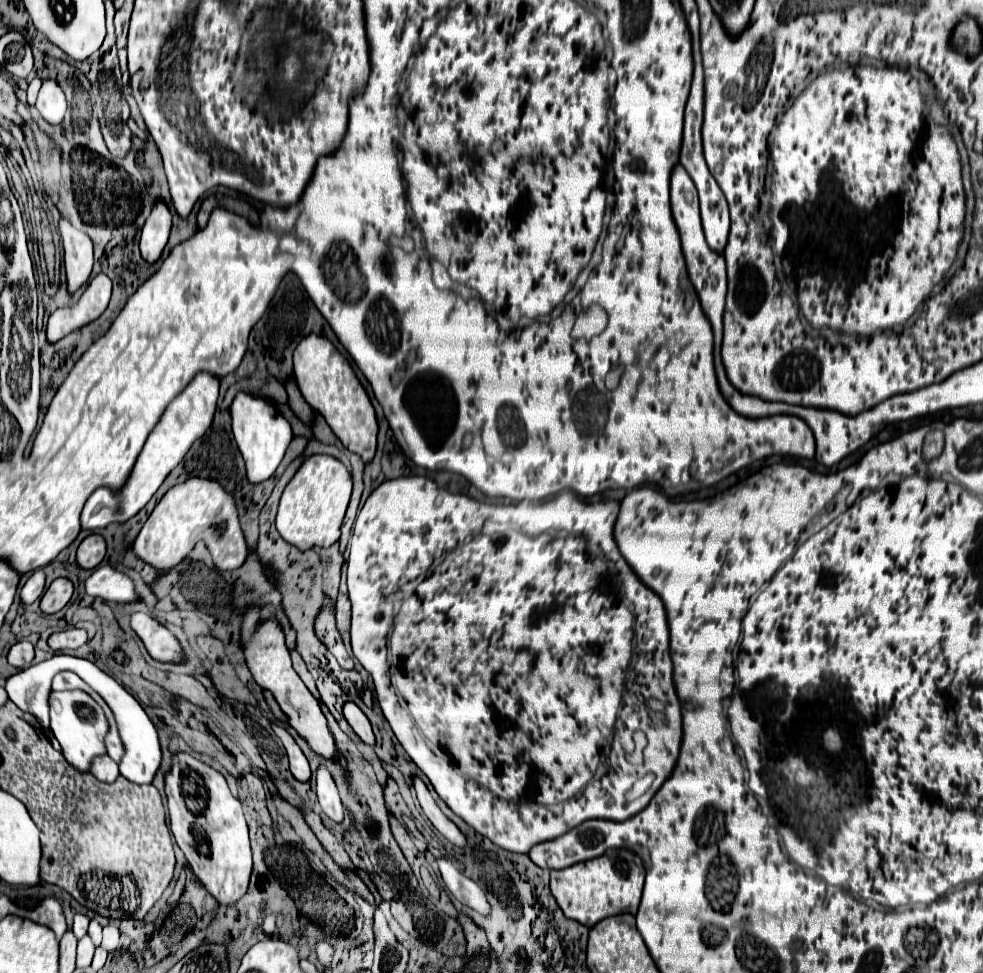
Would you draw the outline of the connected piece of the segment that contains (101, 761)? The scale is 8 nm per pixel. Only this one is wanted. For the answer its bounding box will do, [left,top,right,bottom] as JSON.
[89,755,119,783]

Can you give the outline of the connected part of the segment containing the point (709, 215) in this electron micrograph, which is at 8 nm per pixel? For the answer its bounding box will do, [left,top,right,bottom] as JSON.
[679,155,729,253]

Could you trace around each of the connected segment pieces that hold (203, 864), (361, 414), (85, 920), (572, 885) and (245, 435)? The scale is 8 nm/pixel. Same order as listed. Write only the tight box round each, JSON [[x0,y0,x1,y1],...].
[[165,751,251,903],[293,335,377,465],[73,913,89,939],[551,849,645,927],[229,391,293,483]]

